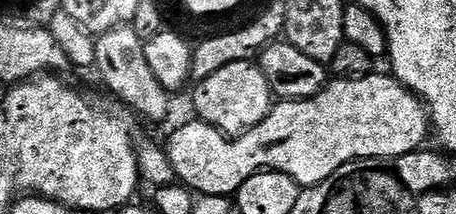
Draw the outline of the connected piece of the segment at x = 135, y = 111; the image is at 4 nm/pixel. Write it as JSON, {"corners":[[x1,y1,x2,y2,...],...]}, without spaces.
{"corners":[[130,25,115,27,109,31,99,32,95,40,96,64,104,83,121,99,123,106,133,116,141,115,152,123,160,123,168,115,172,107,173,96,164,88,162,81,154,77,150,69,150,61,146,61,145,40,134,33]]}

